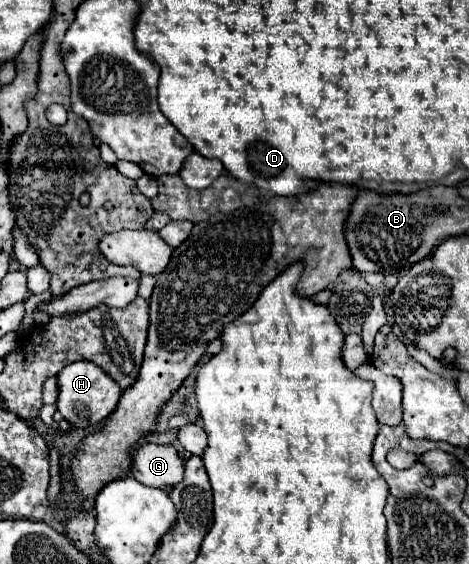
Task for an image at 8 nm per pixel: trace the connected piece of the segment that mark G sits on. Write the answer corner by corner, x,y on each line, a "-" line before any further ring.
145,443
133,453
131,475
147,487
171,489
183,481
183,459
175,445

